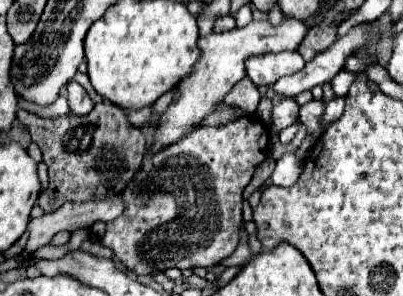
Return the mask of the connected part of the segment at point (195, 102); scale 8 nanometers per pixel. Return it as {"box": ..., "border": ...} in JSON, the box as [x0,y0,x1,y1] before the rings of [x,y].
{"box":[153,18,307,150],"border":[[[283,18],[281,26],[273,28],[267,20],[251,20],[243,28],[233,28],[227,32],[211,32],[199,38],[201,58],[195,66],[195,72],[181,80],[181,84],[173,90],[171,106],[159,116],[155,136],[153,136],[153,150],[163,150],[169,144],[179,142],[179,138],[187,136],[197,128],[205,116],[209,116],[227,96],[227,92],[245,78],[245,60],[249,56],[265,54],[265,52],[283,52],[283,50],[297,50],[303,36],[307,34],[307,26],[295,18]]]}

